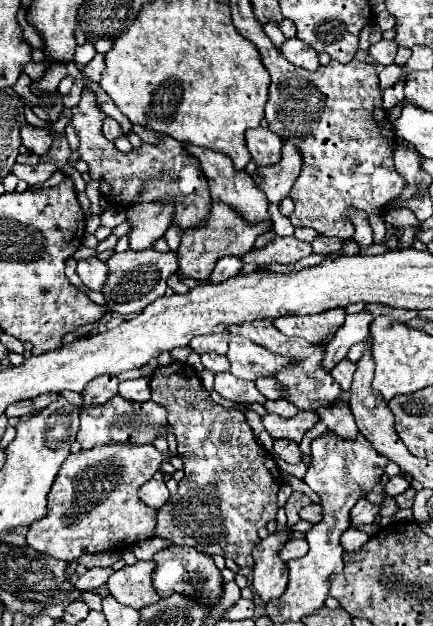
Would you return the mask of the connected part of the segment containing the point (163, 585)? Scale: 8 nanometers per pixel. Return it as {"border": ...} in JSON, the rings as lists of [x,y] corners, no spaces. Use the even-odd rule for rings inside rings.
{"border":[[[172,545],[154,555],[156,569],[152,573],[154,587],[160,597],[170,597],[172,593],[184,593],[186,597],[196,597],[196,601],[208,601],[208,605],[216,607],[222,599],[224,579],[220,569],[214,565],[210,555],[196,551],[194,547],[178,547]]]}

